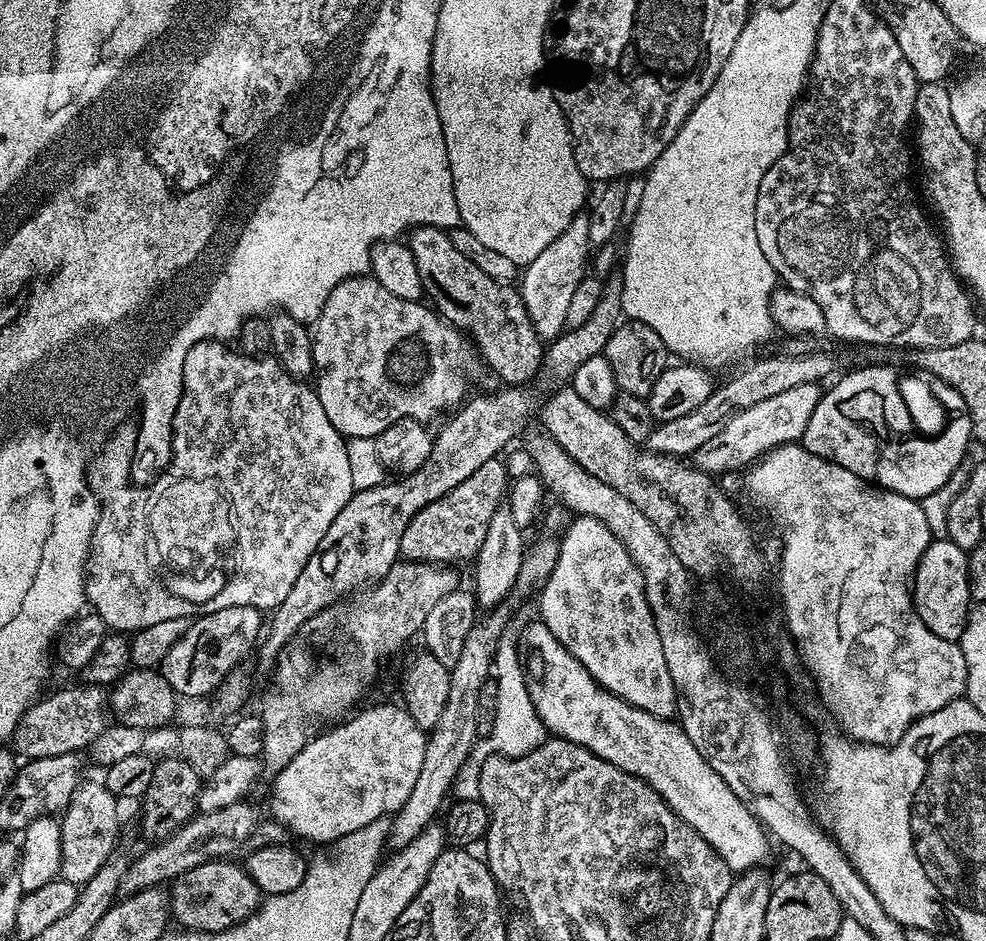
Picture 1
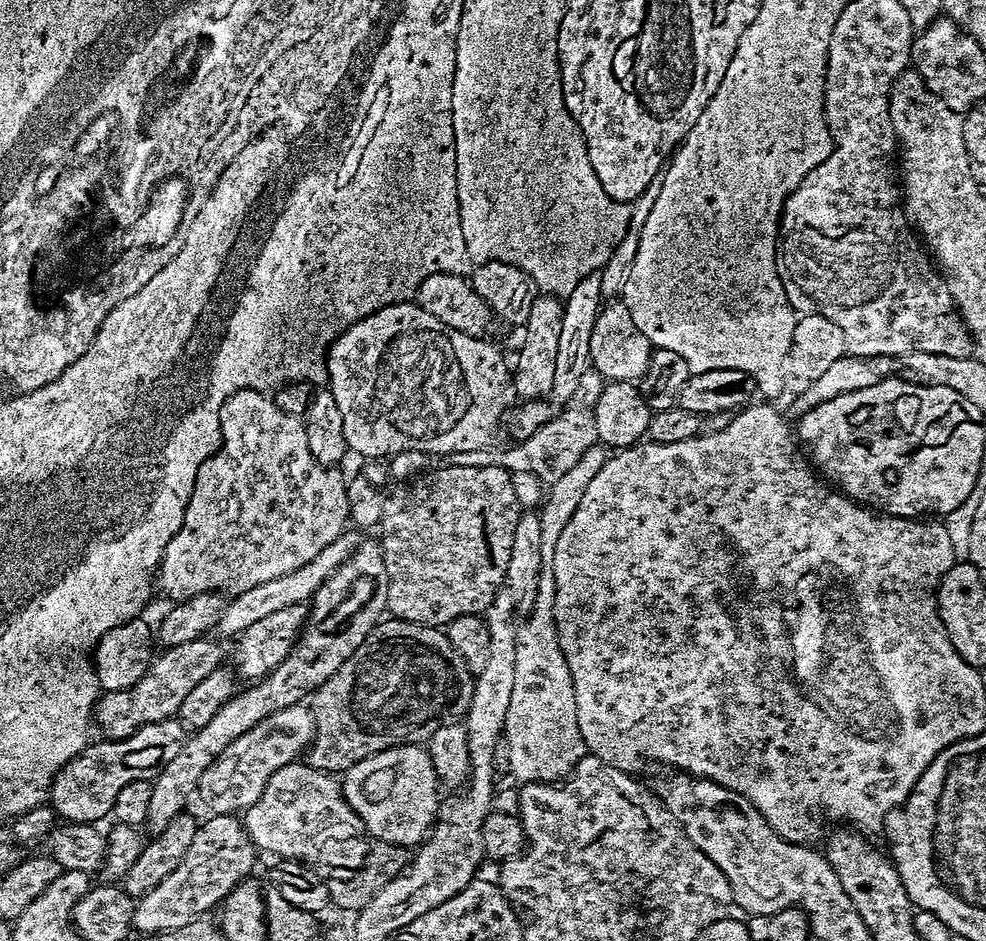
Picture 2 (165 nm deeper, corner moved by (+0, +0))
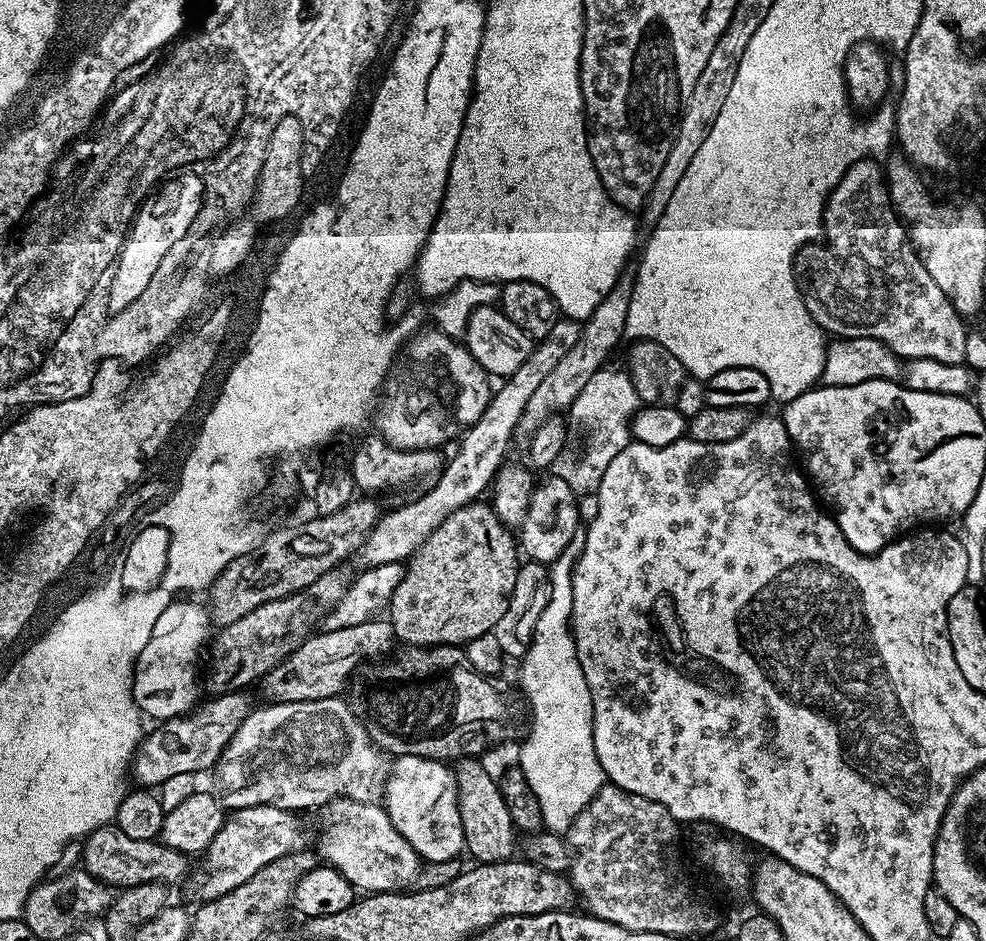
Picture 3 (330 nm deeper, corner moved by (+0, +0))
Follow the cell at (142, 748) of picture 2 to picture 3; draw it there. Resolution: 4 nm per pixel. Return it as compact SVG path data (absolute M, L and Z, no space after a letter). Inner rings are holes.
M247 691L225 692L217 695L208 705L205 703L186 716L174 720L165 720L156 729L149 731L143 737L142 743L136 750L136 755L130 764L130 772L136 776L137 785L160 786L168 778L177 774L200 774L215 769L221 754L228 743L234 738L238 726L248 717Z

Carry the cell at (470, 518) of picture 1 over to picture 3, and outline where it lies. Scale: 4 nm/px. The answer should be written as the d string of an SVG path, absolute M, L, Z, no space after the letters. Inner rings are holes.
M473 502L454 510L454 514L450 514L445 518L442 526L438 526L438 530L434 530L434 534L430 534L430 538L426 538L426 542L422 542L422 546L418 546L416 552L407 561L404 576L398 582L391 600L388 601L386 616L387 619L392 621L392 629L396 635L396 640L400 642L405 640L403 643L413 648L433 648L439 644L466 646L474 638L493 631L498 626L498 622L502 622L502 618L506 614L506 606L510 606L510 594L514 594L514 578L518 578L521 563L521 557L518 555L517 537L500 521L491 503Z

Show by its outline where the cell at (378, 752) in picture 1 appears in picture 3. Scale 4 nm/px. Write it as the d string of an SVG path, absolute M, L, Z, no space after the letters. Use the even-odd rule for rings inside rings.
M397 756L384 782L382 805L398 833L429 864L446 862L465 851L455 771L445 761Z

